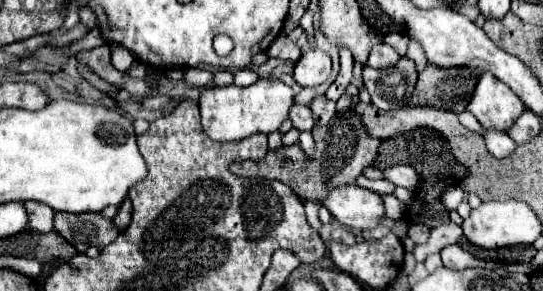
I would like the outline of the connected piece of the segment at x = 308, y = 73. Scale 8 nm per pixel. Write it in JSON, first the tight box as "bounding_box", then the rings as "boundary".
{"bounding_box":[295,48,331,86],"boundary":[[[311,48],[295,64],[295,80],[299,86],[317,86],[329,78],[331,58],[321,48]]]}

